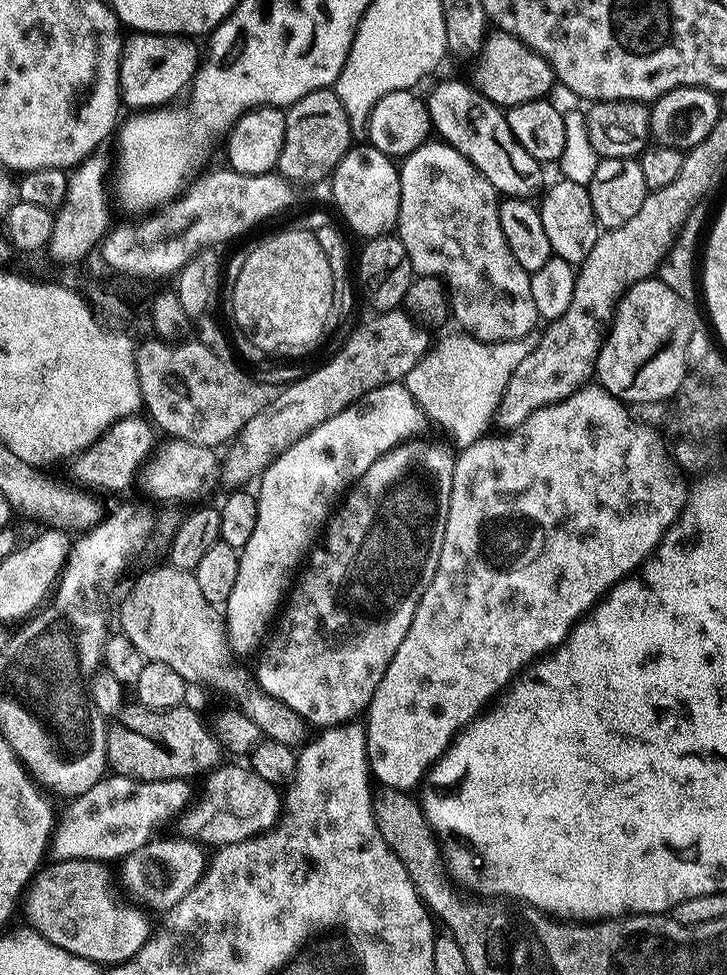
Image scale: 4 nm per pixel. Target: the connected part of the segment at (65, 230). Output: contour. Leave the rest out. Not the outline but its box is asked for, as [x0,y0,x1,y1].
[48,156,111,264]

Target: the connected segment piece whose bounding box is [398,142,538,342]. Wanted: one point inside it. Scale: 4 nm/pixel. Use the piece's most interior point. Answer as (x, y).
(436, 180)

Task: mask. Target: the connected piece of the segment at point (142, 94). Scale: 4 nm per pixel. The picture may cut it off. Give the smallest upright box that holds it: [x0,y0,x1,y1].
[120,31,202,110]

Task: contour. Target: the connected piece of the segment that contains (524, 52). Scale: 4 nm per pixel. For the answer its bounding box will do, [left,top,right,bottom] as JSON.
[482,31,554,110]

